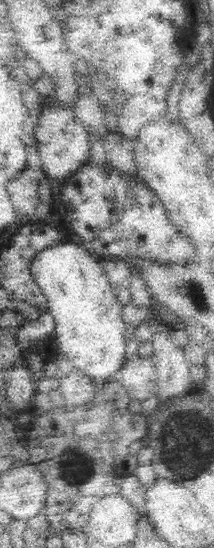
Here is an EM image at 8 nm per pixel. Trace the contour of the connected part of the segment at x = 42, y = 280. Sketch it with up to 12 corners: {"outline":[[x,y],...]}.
{"outline":[[68,236],[30,267],[59,351],[99,391],[132,336],[101,260]]}

